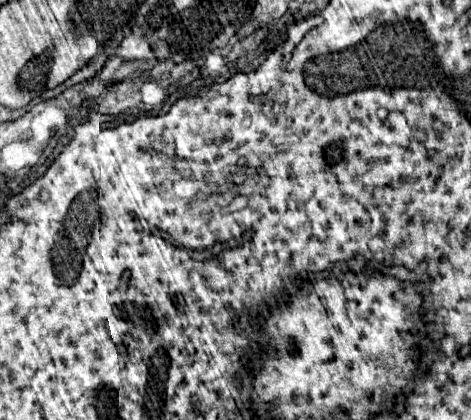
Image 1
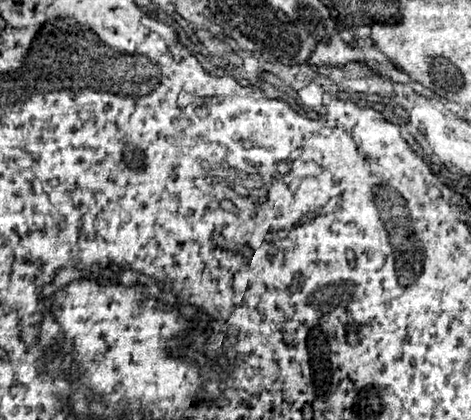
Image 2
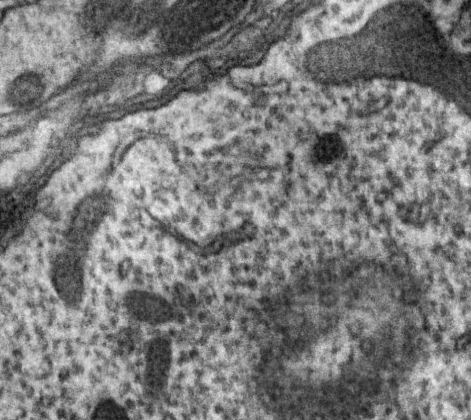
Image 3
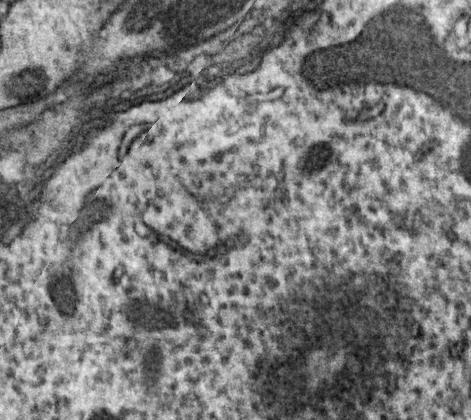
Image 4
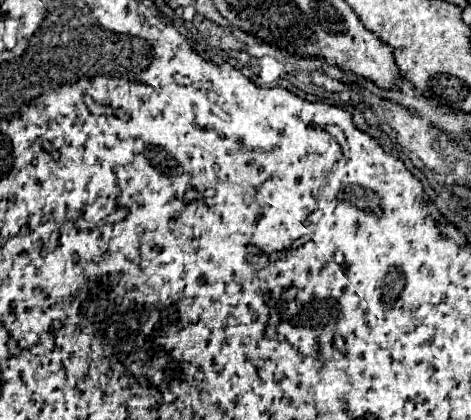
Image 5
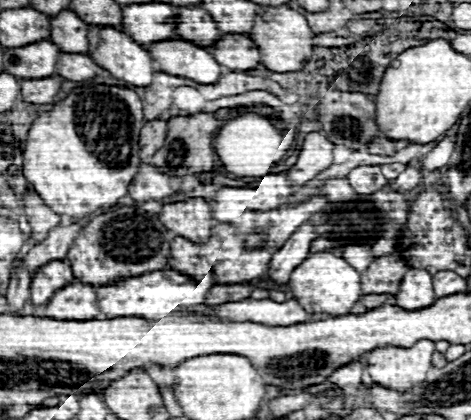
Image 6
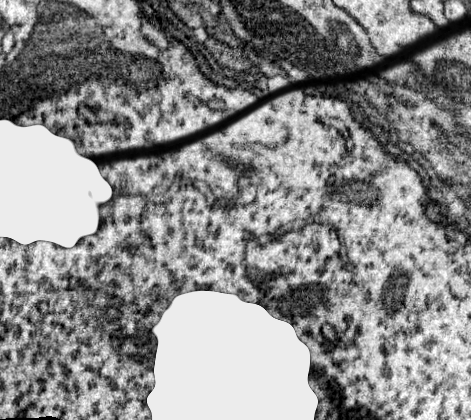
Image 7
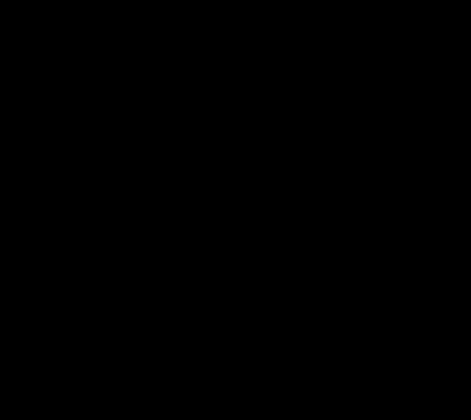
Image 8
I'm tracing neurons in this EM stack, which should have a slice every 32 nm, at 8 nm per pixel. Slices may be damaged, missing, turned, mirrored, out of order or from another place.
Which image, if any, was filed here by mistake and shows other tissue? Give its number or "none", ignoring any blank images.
6

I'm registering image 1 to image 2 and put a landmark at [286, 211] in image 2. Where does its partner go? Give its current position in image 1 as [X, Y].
[190, 233]

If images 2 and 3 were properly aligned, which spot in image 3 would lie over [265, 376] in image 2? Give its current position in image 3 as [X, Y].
[211, 388]

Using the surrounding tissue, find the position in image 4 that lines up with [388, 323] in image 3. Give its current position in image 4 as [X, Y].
[382, 331]

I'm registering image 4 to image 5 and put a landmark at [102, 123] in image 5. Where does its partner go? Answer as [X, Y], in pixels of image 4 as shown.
[369, 125]

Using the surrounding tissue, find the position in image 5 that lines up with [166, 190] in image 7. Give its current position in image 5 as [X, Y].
[177, 210]

